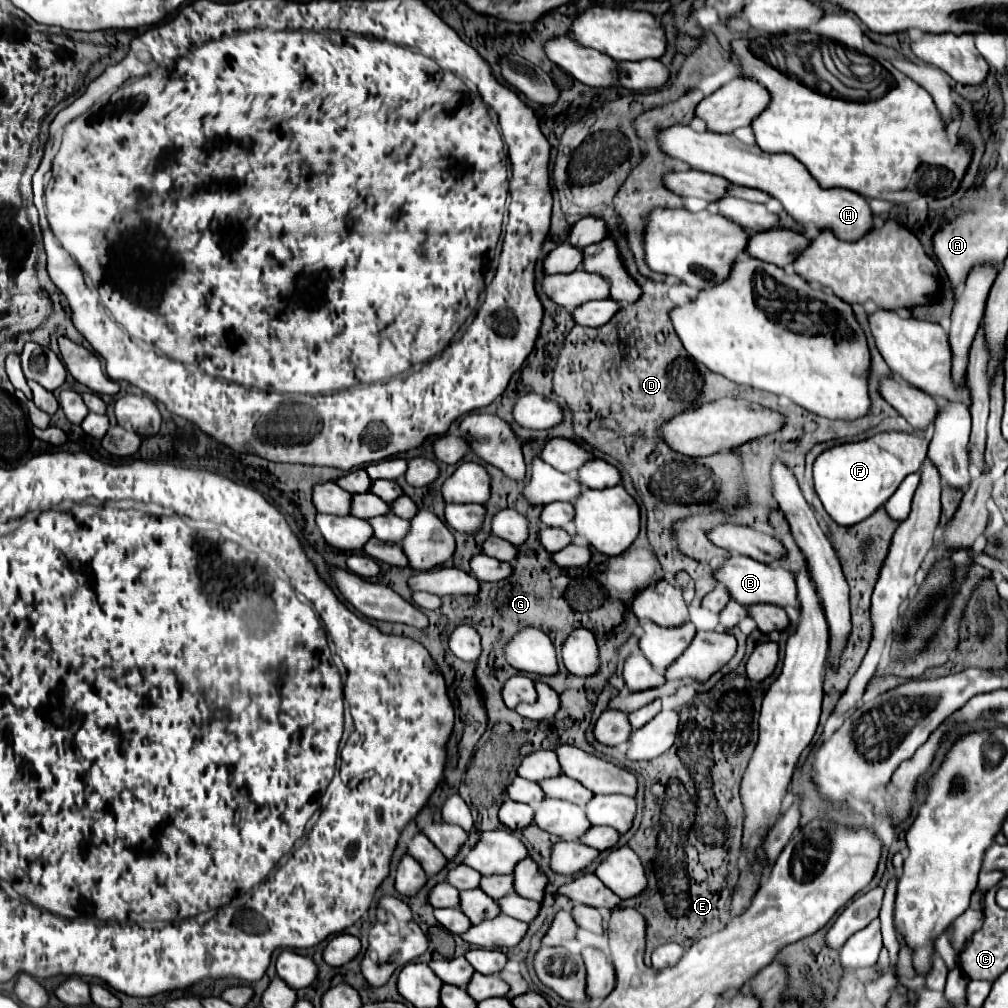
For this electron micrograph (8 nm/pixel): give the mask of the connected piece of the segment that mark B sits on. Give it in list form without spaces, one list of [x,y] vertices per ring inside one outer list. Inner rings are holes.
[[[731,556],[717,572],[715,578],[719,580],[719,584],[727,586],[729,594],[733,600],[737,600],[739,604],[753,606],[753,604],[775,604],[775,606],[793,606],[795,610],[801,608],[801,604],[797,604],[797,584],[795,584],[795,574],[779,568],[779,566],[767,566],[761,564],[753,558],[747,556]]]

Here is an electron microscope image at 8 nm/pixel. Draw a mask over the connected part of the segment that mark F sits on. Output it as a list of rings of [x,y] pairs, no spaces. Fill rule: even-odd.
[[[885,432],[857,444],[841,444],[825,450],[815,460],[815,492],[837,524],[853,526],[879,510],[895,494],[903,478],[921,470],[925,458],[927,440],[915,434]]]

